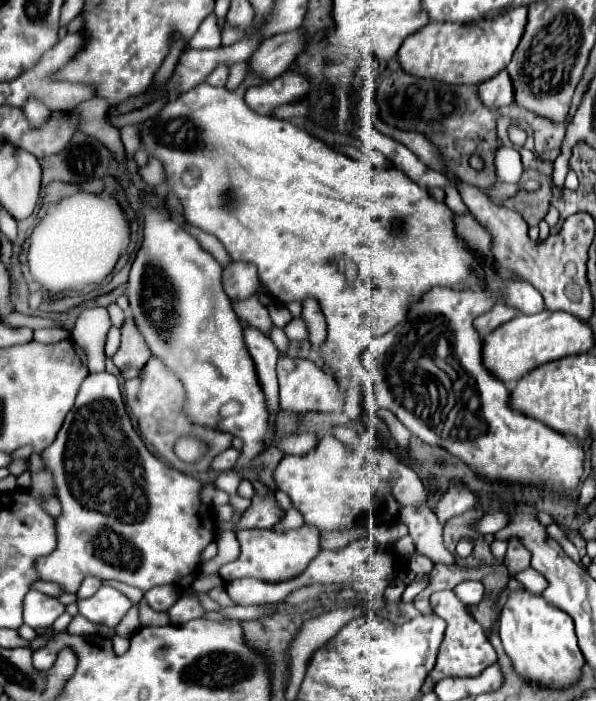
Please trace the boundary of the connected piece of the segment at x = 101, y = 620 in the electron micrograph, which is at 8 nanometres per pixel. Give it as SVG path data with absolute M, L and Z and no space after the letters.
M102 586L92 598L78 600L78 610L80 608L82 608L82 616L88 618L90 622L114 628L128 614L128 610L132 608L132 602L116 588Z

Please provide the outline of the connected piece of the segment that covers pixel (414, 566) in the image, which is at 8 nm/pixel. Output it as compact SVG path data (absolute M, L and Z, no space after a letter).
M418 554L418 557L410 557L408 560L409 569L415 572L418 576L424 576L433 569L433 562L428 560L428 557Z

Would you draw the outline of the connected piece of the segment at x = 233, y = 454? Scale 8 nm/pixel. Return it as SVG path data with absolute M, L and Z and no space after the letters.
M228 448L228 450L224 450L222 454L218 454L218 456L214 458L214 462L212 462L212 470L220 470L220 472L224 472L224 470L232 470L234 464L238 462L238 458L240 458L240 450L236 450L236 448Z

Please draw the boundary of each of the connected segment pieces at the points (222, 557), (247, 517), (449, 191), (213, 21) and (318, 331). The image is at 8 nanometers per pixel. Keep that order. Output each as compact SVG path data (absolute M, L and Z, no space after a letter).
M226 530L226 532L220 532L218 534L218 554L216 558L212 558L210 562L206 562L202 566L202 572L218 572L218 568L226 562L232 562L234 558L238 558L240 554L240 544L236 540L236 534L232 530Z
M254 496L252 498L252 506L244 512L244 516L236 522L234 532L240 530L252 530L252 528L272 528L280 518L284 516L284 512L276 506L274 496L262 498L262 496Z
M446 188L446 200L444 200L444 202L448 204L448 208L450 208L454 214L458 214L458 216L468 214L468 208L466 208L466 204L462 204L460 192L458 192L456 188Z
M210 14L198 28L196 36L190 40L188 44L190 48L216 48L220 46L220 26L218 26L218 18L216 14Z
M304 300L302 306L304 306L302 318L308 328L308 342L322 344L326 340L326 322L324 322L324 314L322 314L320 306L316 304L316 300Z

